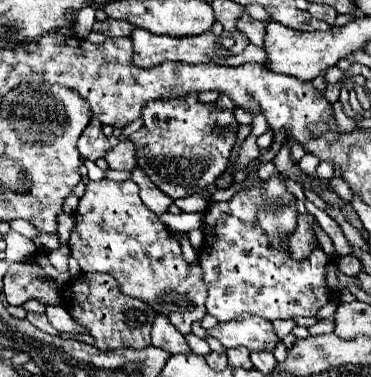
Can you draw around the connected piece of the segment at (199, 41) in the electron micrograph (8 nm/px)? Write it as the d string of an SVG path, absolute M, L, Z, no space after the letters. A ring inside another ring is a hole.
M136 28L132 32L134 42L134 58L132 62L136 66L152 68L162 62L184 62L184 64L212 64L216 60L226 60L230 56L230 50L220 44L220 40L214 36L214 32L204 32L200 36L188 36L188 38L170 38L170 36L156 36L148 30Z

